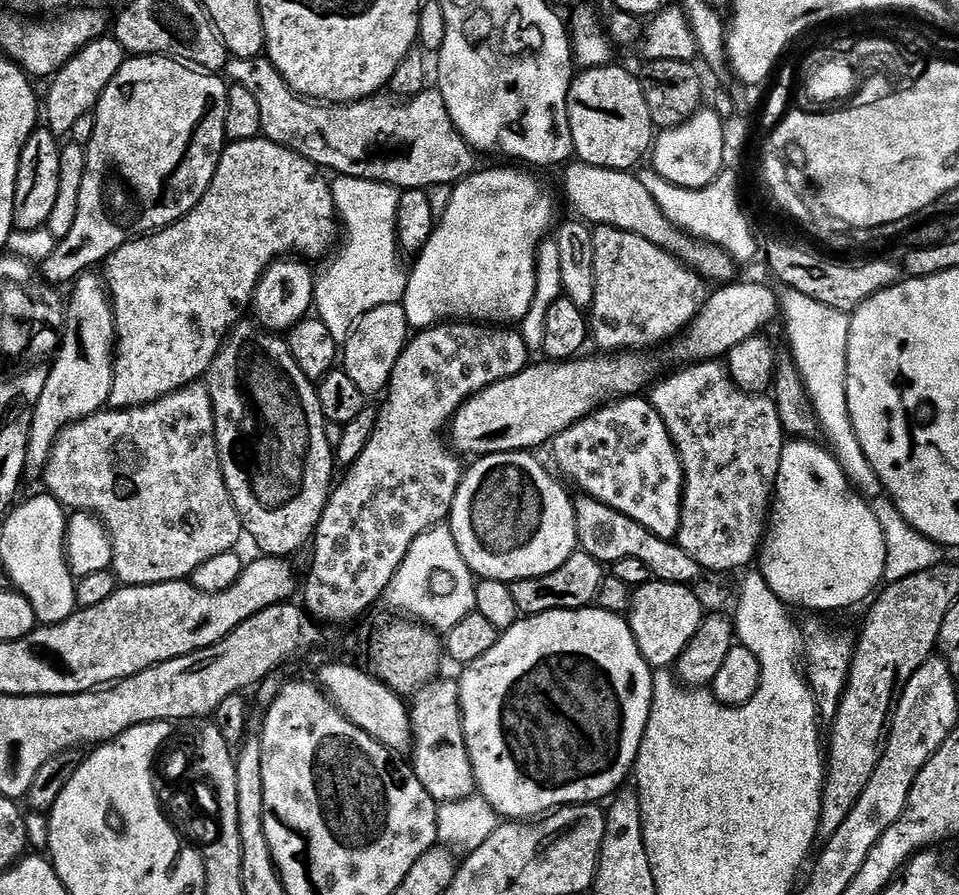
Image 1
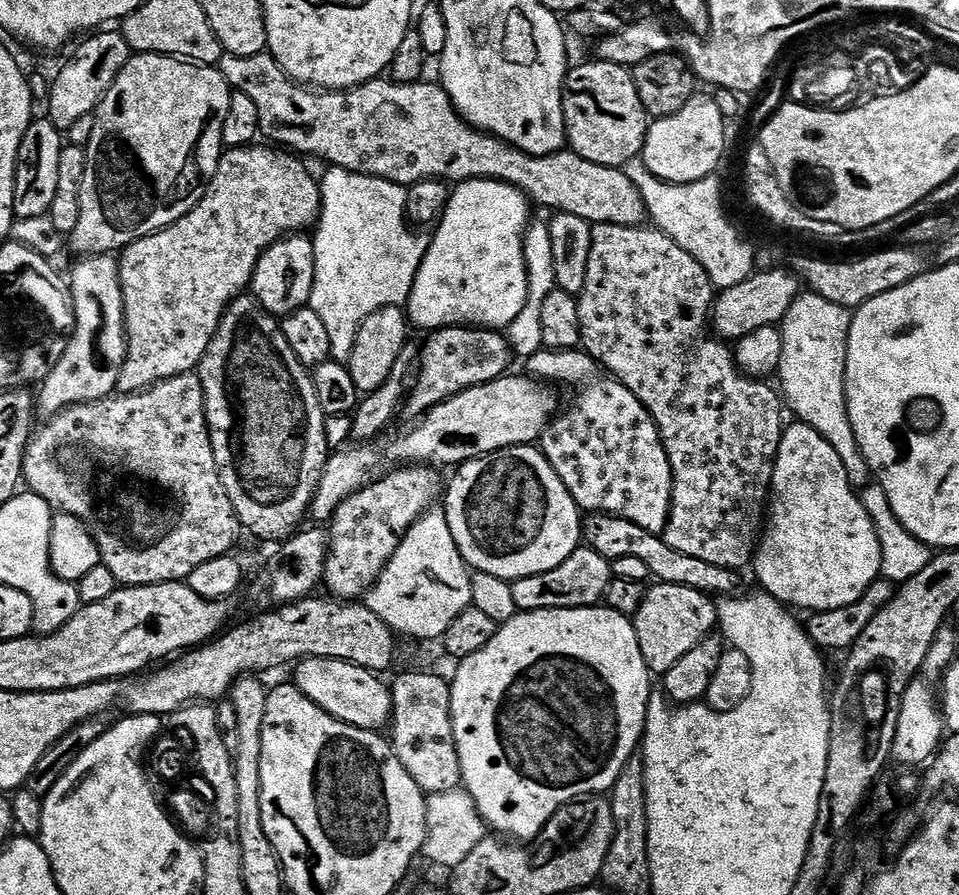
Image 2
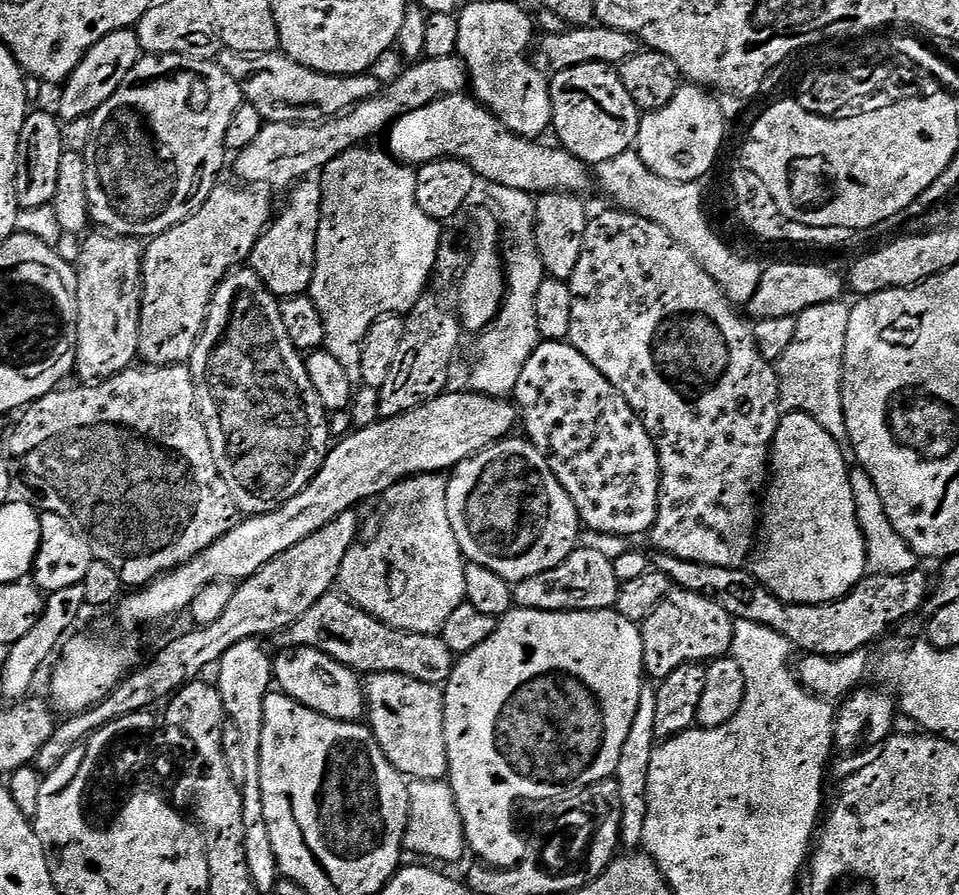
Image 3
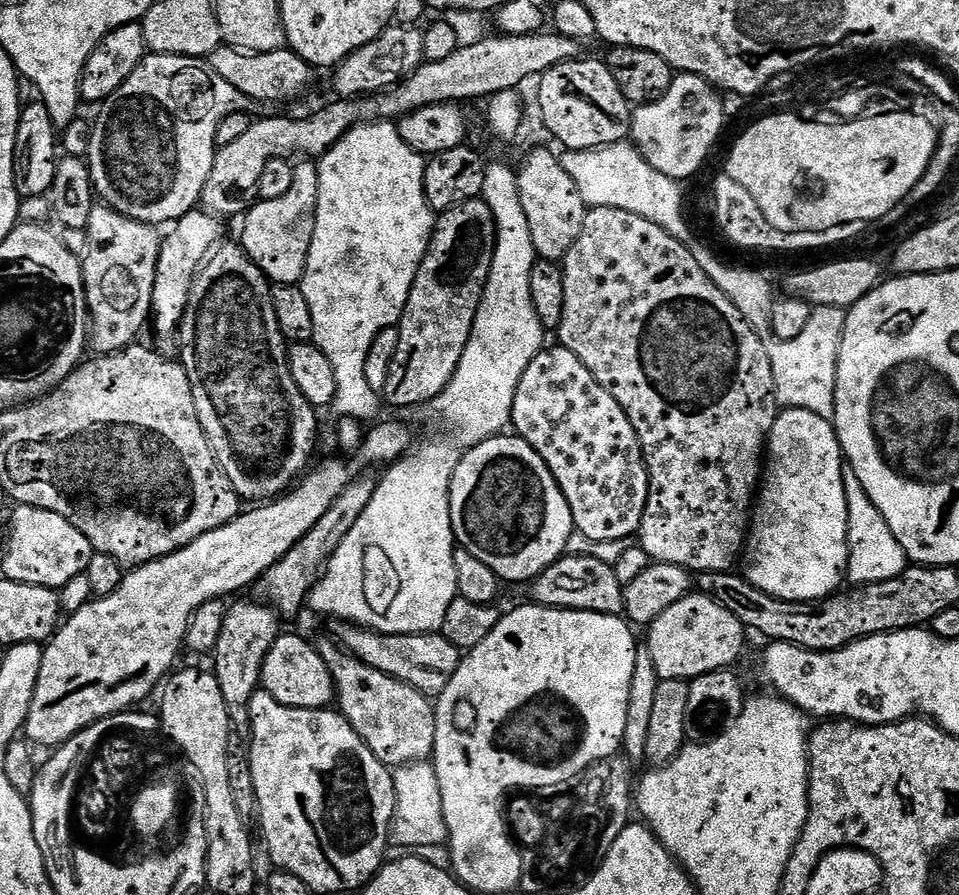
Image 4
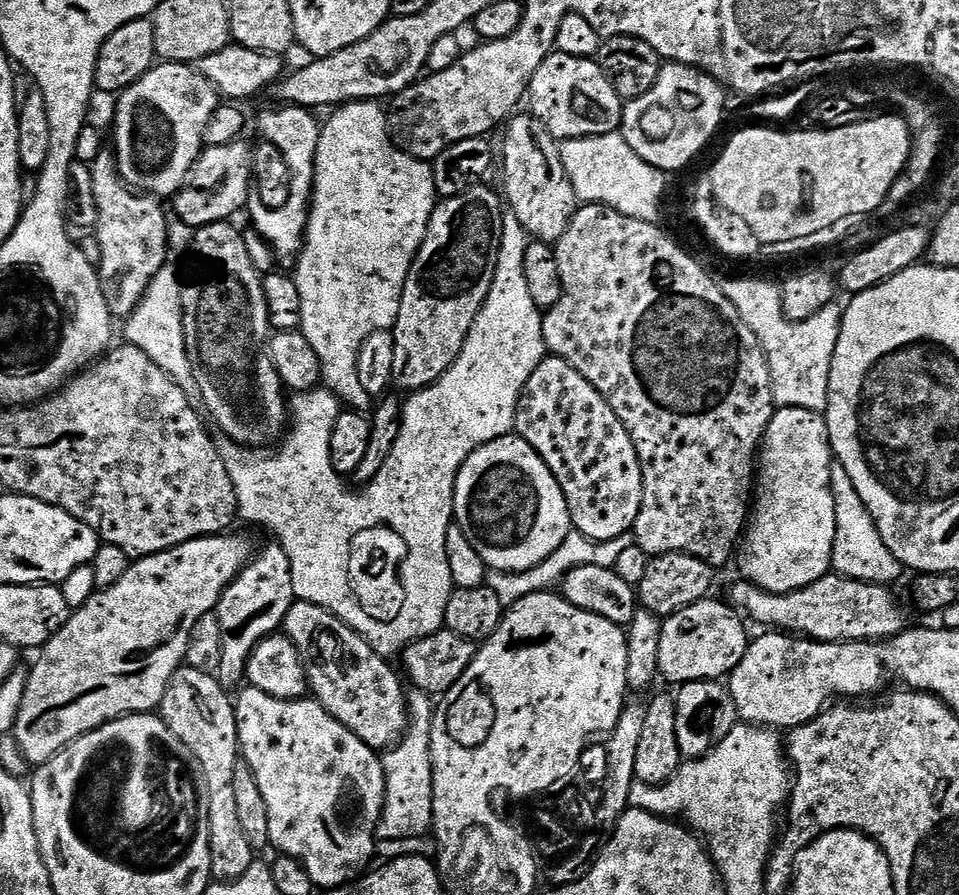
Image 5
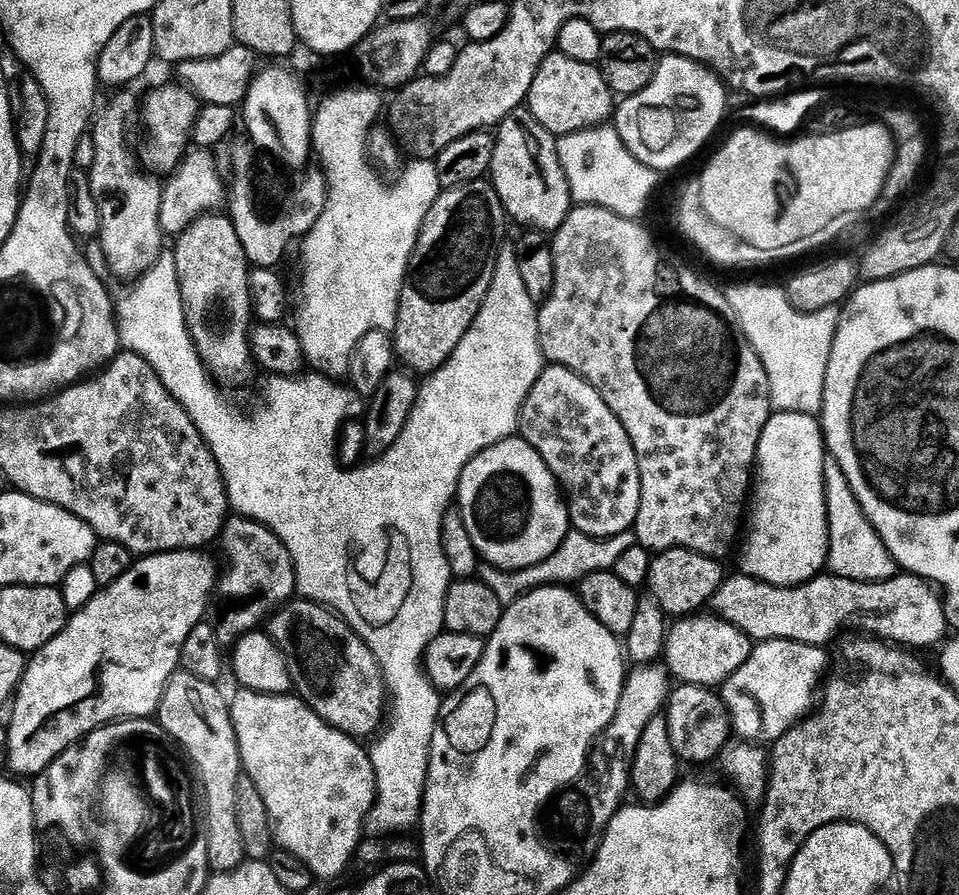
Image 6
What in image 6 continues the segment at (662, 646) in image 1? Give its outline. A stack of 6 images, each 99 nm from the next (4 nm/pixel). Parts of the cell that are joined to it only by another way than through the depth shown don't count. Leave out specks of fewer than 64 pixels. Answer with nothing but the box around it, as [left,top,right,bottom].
[662,614,754,689]

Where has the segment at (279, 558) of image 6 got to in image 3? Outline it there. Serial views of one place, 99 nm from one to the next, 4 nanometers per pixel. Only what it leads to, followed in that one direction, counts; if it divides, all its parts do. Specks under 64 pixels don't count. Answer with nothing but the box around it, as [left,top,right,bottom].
[214,639,274,806]

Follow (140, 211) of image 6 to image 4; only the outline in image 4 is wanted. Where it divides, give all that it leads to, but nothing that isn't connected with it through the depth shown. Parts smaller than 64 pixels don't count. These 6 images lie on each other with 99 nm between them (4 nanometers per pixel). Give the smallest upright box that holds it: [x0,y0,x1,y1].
[82,202,161,353]

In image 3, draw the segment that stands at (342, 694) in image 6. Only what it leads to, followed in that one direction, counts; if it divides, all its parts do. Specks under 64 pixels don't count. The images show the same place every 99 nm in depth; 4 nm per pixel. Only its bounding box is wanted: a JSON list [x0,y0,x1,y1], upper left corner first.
[364,672,448,781]

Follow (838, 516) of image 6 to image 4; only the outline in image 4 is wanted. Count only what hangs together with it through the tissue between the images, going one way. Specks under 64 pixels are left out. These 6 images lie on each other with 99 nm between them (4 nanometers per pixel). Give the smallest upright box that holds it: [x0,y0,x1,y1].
[844,467,910,585]

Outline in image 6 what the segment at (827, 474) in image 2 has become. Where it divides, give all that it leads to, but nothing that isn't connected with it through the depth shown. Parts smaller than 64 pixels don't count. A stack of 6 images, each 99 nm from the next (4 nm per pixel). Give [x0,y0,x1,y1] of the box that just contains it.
[739,411,828,588]

